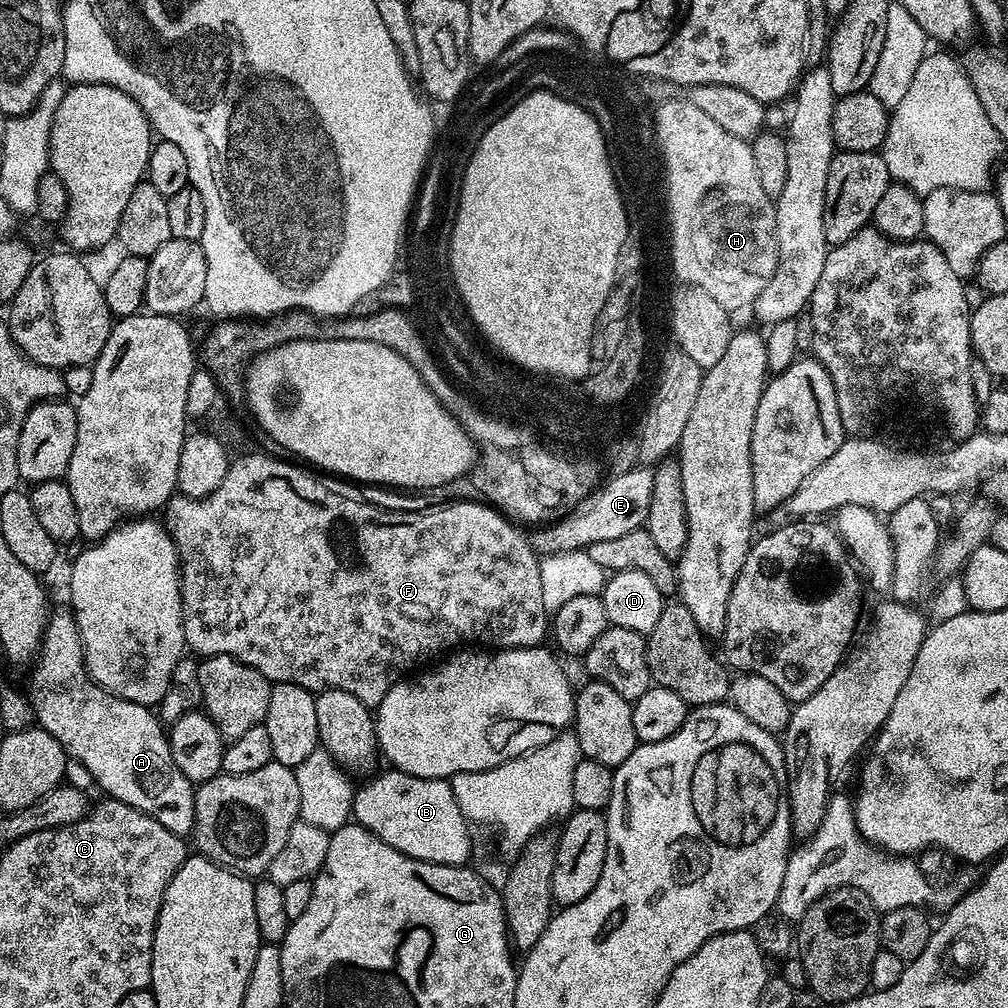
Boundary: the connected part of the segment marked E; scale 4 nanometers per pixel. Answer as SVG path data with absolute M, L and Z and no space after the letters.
M633 466L628 472L605 479L568 515L547 526L541 527L530 543L537 553L579 552L587 550L594 542L618 538L630 534L630 530L645 527L647 512L650 510L651 491L654 490L654 472L648 466Z

